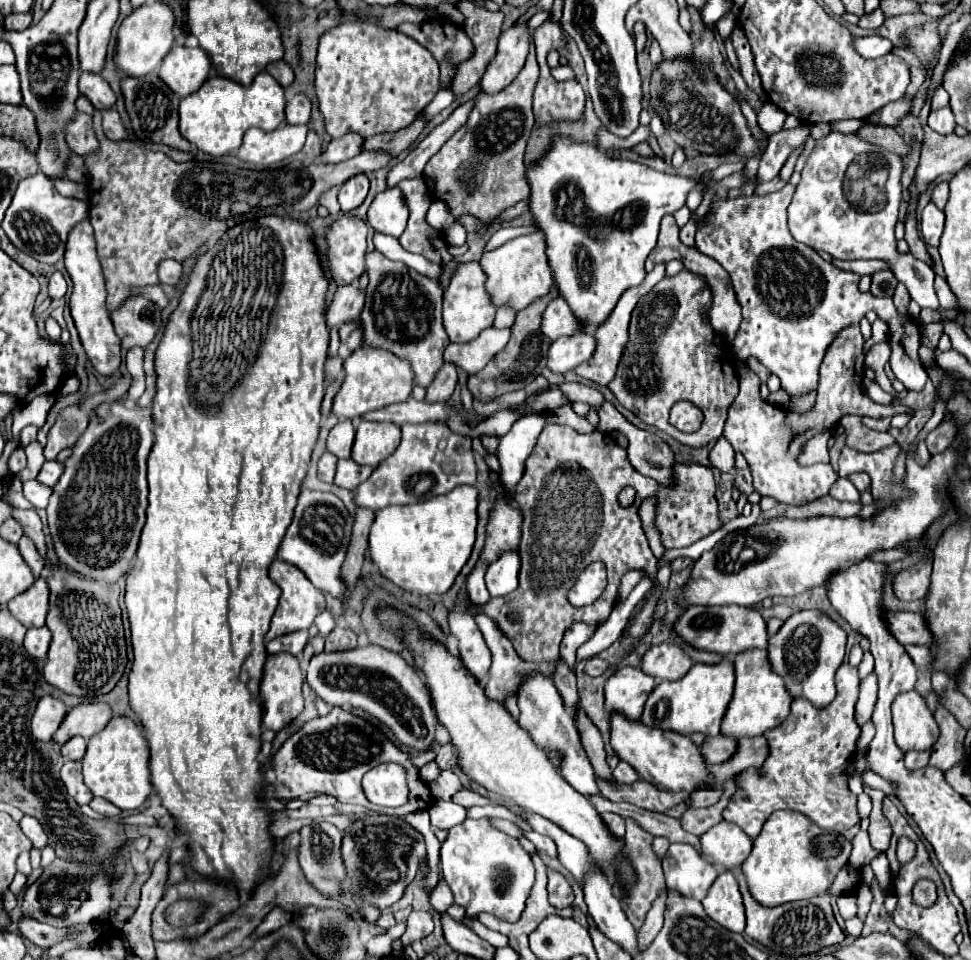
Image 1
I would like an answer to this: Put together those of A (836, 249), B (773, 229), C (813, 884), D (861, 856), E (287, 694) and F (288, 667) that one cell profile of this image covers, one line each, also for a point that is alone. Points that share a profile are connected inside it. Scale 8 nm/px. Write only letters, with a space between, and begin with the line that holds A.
A
B
C
D
E F

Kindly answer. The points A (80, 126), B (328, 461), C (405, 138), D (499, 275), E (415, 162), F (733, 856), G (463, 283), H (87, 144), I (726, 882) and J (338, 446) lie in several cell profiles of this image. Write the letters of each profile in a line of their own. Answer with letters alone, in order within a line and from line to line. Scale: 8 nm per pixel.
A H
B
C
D
E
F
G
I
J

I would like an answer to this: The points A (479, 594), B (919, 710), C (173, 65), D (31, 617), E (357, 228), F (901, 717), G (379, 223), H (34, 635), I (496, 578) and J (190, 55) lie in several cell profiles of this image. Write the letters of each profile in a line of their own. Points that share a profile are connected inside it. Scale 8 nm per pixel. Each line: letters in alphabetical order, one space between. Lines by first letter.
A
B F
C J
D
E
G
H
I

